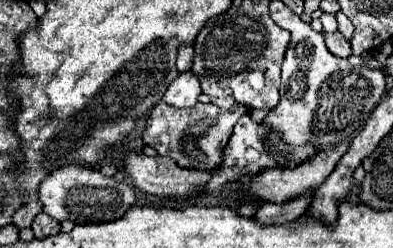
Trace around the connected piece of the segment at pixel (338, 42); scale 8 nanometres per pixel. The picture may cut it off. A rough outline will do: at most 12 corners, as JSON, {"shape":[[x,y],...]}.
{"shape":[[341,31],[323,33],[327,49],[349,57],[351,45]]}

